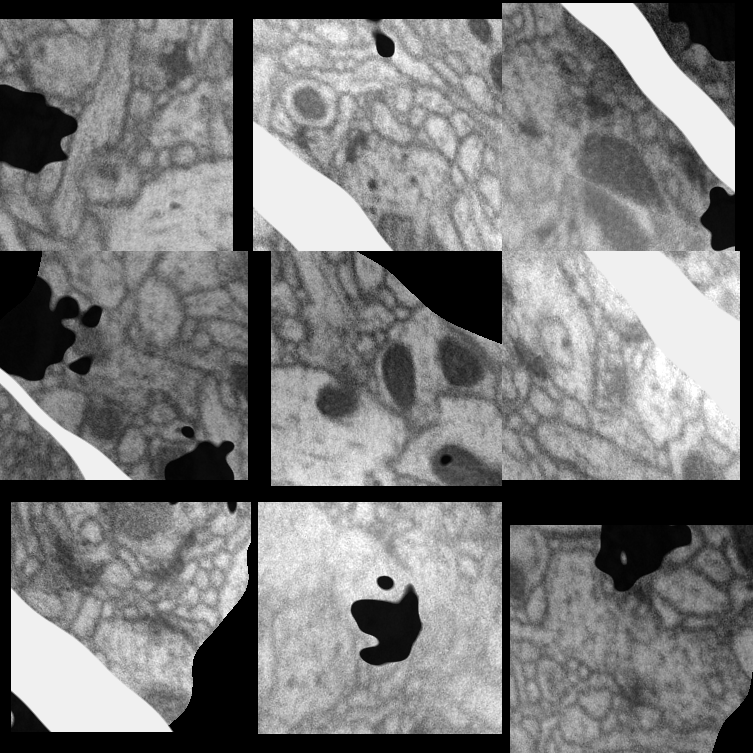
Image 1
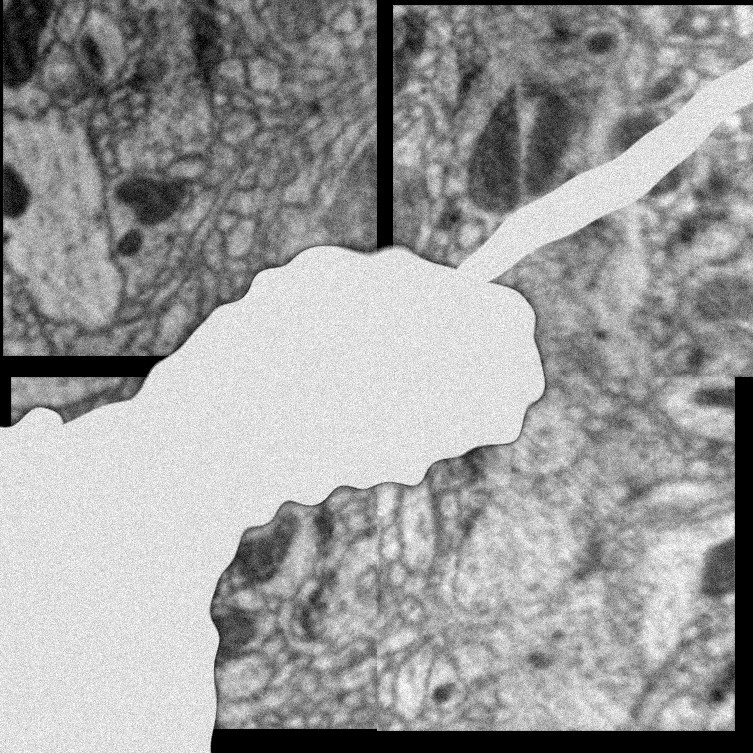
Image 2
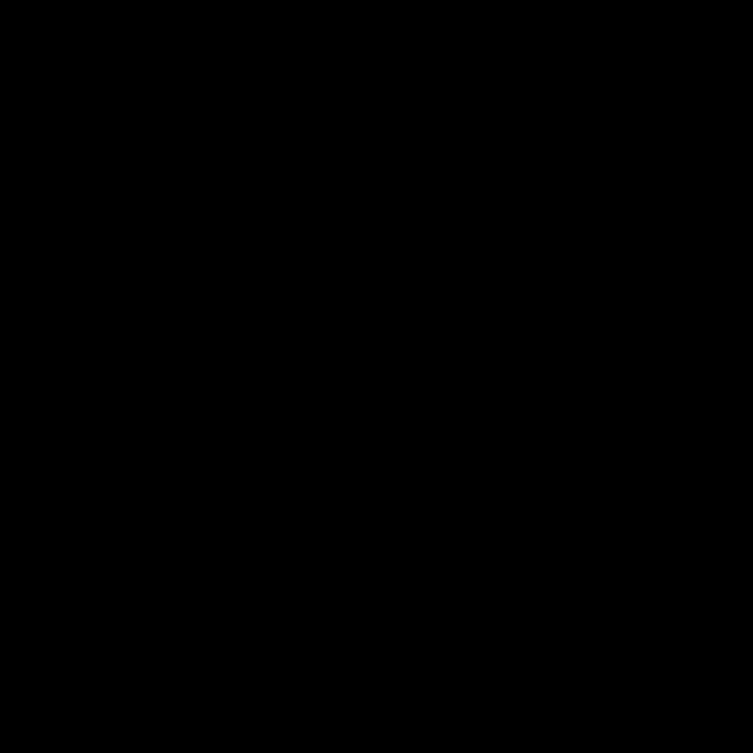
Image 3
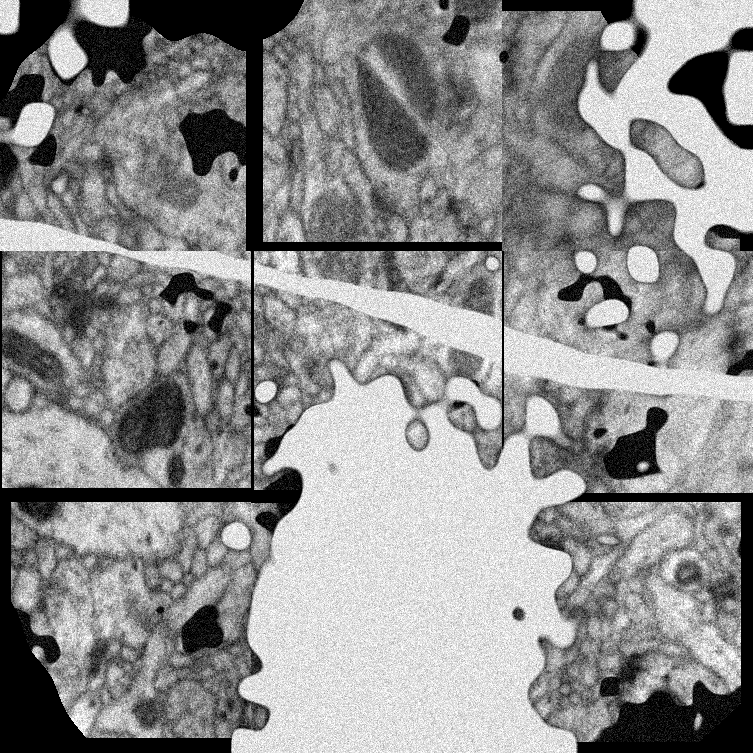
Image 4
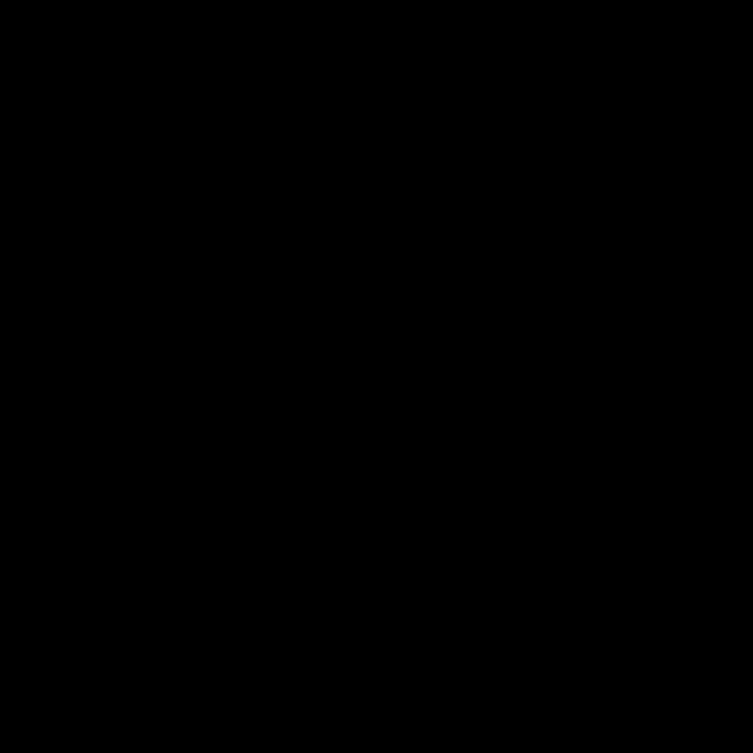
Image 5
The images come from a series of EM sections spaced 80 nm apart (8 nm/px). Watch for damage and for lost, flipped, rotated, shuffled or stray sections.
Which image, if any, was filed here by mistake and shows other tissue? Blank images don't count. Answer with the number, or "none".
none

